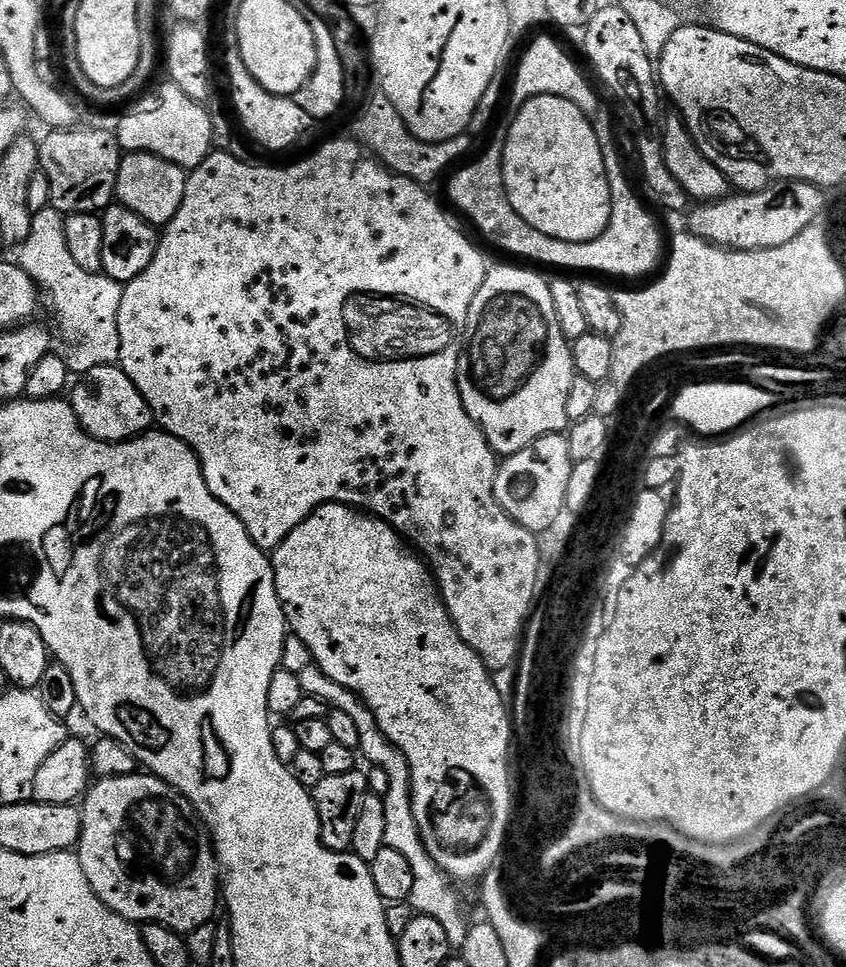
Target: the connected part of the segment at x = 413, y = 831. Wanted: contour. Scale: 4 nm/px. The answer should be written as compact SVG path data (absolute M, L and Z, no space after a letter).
M393 790L387 792L384 797L386 806L386 838L385 848L398 850L410 862L414 869L414 890L410 894L407 903L412 905L412 909L417 914L434 918L434 922L439 922L442 930L446 930L448 947L452 950L460 950L466 942L467 932L470 927L470 919L464 913L464 904L460 901L460 896L456 893L457 885L452 877L446 875L444 871L434 862L434 858L426 850L426 846L420 837L418 822L414 822L414 810L412 809L411 791Z

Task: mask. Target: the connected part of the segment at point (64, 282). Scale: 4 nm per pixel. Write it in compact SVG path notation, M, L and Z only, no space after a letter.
M47 207L33 212L30 222L30 234L26 234L24 241L18 245L17 256L14 256L15 263L20 269L31 278L32 283L44 288L52 300L58 322L64 334L64 340L68 346L65 360L71 375L81 376L95 366L117 365L120 361L121 339L118 338L117 316L121 305L124 285L117 280L111 280L100 272L87 272L74 262L70 249L66 247L66 236L64 234L65 213L59 212L57 208Z

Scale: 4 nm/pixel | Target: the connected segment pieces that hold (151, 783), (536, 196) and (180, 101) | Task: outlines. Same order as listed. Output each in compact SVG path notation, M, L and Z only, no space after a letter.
M151 774L105 776L97 779L89 787L82 800L80 817L82 818L82 830L80 831L78 855L82 862L82 870L86 870L86 878L90 878L90 886L94 886L94 894L98 894L98 898L102 898L102 902L106 902L110 911L118 913L119 916L125 916L127 920L139 922L141 925L165 924L170 930L181 934L198 930L198 926L209 923L213 919L212 915L215 914L216 908L218 912L220 878L216 867L216 849L212 842L212 834L194 810L192 803L177 788L171 788L165 780L160 780Z
M535 96L508 124L504 185L510 206L542 234L562 242L590 242L606 230L612 195L593 121L566 98Z
M164 82L161 88L154 88L141 95L129 107L133 108L117 122L116 128L114 127L114 135L121 149L125 153L154 154L166 162L174 162L185 170L202 166L202 162L206 162L208 155L214 151L214 116L204 109L205 105L201 101L182 94L182 90L178 90L176 84Z

